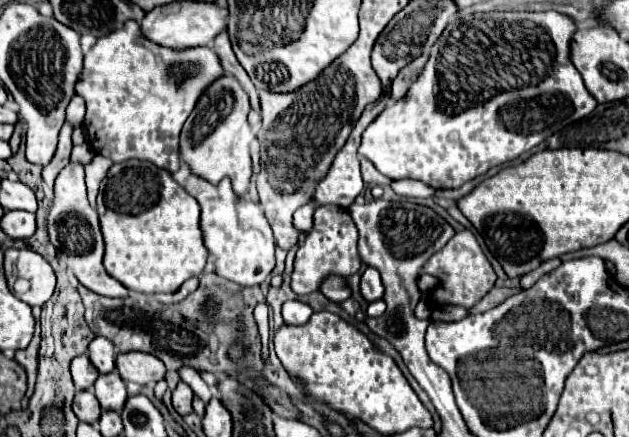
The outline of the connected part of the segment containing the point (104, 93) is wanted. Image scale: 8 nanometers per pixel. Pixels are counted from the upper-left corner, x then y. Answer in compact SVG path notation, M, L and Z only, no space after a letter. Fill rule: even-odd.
M126 21L114 33L100 37L96 45L84 55L84 69L76 83L76 93L80 93L86 101L86 119L84 131L90 147L110 157L114 163L128 161L132 157L142 161L152 161L158 167L168 169L170 173L178 171L178 135L192 113L198 97L202 97L202 89L222 77L224 69L214 57L214 49L210 47L194 47L194 49L166 49L162 45L154 45L142 37L140 25L136 21Z

